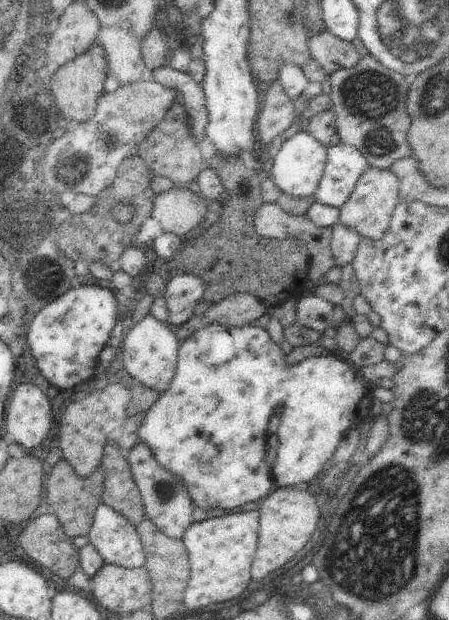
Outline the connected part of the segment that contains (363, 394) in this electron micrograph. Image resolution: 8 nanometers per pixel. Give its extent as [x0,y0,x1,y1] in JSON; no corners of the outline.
[138,324,373,511]

